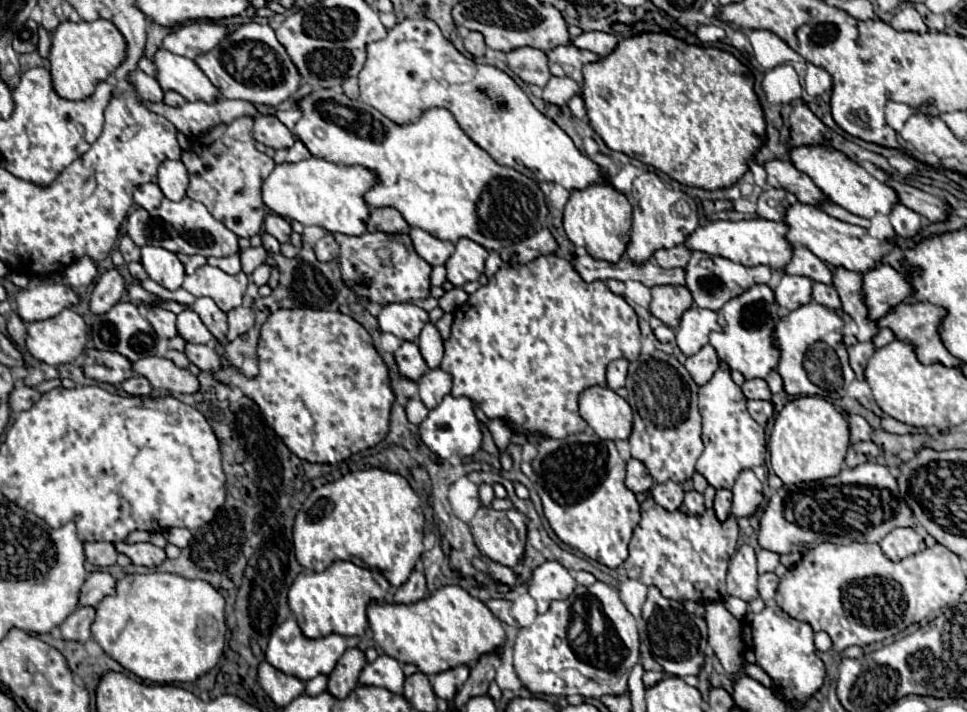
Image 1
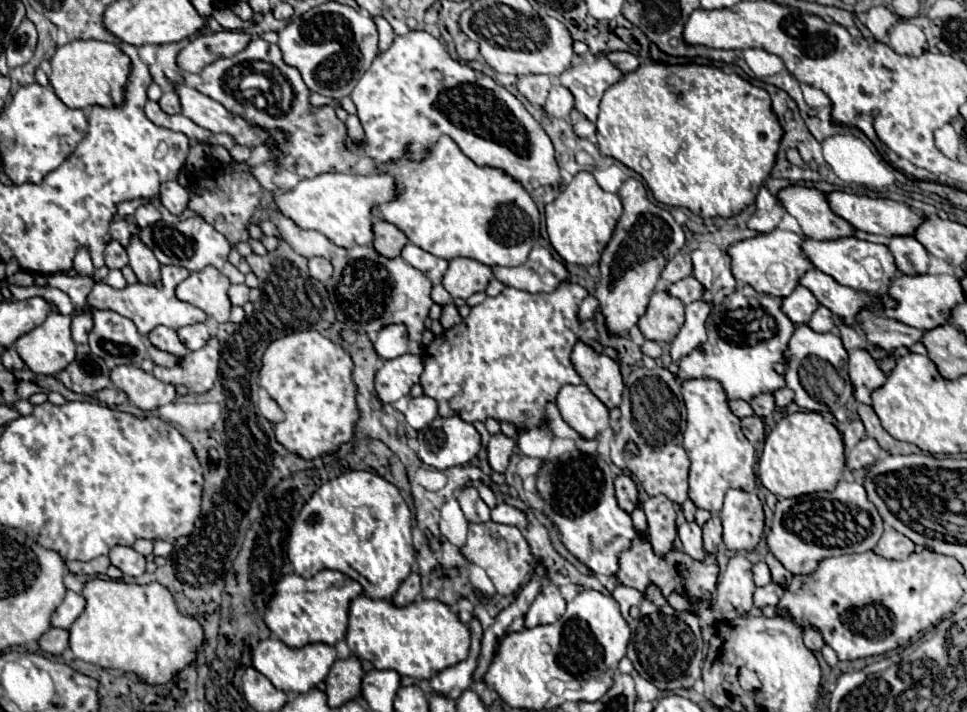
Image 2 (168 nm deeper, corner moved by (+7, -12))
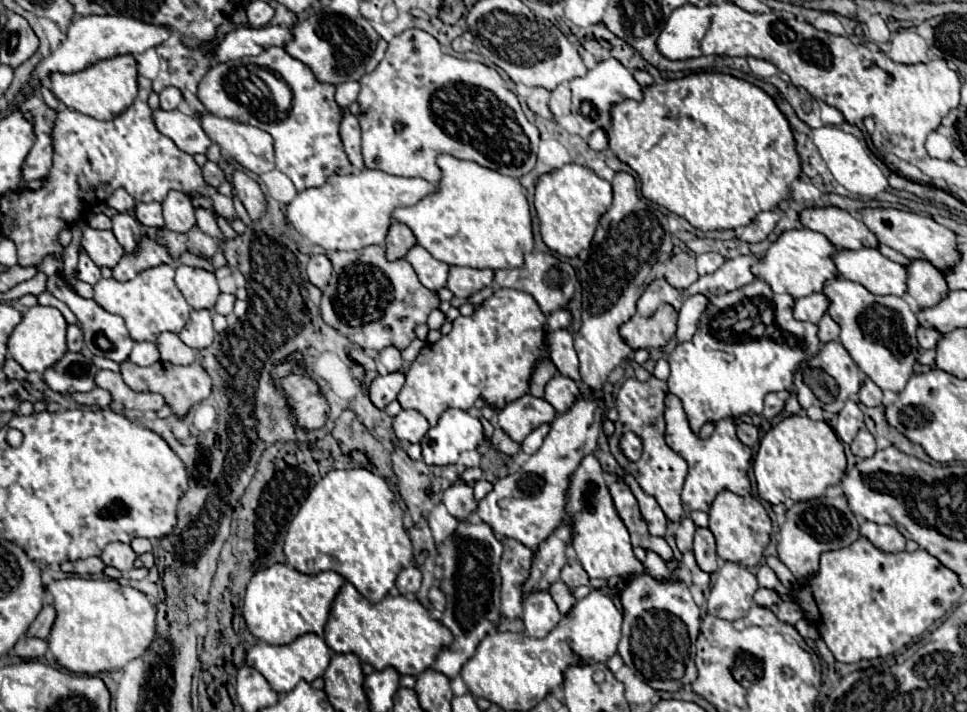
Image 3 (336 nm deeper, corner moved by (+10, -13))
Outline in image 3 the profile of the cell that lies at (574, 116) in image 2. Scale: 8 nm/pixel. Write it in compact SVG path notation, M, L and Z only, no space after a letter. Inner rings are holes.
M595 131L591 137L589 137L589 141L587 141L589 145L591 145L591 149L595 149L595 151L603 151L603 149L607 149L607 135L605 135L605 131Z

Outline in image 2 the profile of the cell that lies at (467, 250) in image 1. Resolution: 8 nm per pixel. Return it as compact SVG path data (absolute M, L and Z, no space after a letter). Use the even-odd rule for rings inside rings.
M454 258L444 274L444 288L450 292L452 298L468 298L474 292L486 290L486 284L492 278L490 266L484 266L472 258Z

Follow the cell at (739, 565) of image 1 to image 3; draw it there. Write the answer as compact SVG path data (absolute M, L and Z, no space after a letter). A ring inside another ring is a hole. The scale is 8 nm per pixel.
M721 563L717 573L715 573L715 579L713 579L713 585L711 585L711 595L709 595L709 613L715 615L715 617L721 617L725 621L735 621L735 619L741 619L747 615L747 611L751 609L753 605L753 593L757 591L757 577L747 569L747 567L741 567L737 563Z

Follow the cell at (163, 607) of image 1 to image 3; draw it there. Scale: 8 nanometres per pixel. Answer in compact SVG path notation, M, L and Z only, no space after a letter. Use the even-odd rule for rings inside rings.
M65 577L45 585L57 611L55 623L47 637L49 651L57 663L73 673L97 675L125 667L129 661L143 655L155 635L155 607L147 597L109 579L81 579Z

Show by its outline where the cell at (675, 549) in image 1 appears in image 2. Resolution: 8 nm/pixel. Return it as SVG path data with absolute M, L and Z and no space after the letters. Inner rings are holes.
M638 532L636 538L632 540L632 546L620 552L620 570L616 572L616 580L618 580L616 584L630 586L640 592L646 592L648 586L656 584L664 598L668 598L672 592L678 592L680 596L688 598L694 604L700 600L706 600L706 602L712 600L712 594L716 592L718 574L720 574L720 568L714 554L706 552L706 558L702 562L694 560L692 556L688 556L684 550L678 550L678 548L672 548L668 554L658 556L650 544L650 536Z

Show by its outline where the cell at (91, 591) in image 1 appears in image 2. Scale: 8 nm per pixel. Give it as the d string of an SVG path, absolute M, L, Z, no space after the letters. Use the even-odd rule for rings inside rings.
M68 592L66 598L62 600L62 604L56 608L54 616L52 616L52 626L58 628L70 628L72 622L76 622L76 618L84 612L86 608L86 600L80 592Z

